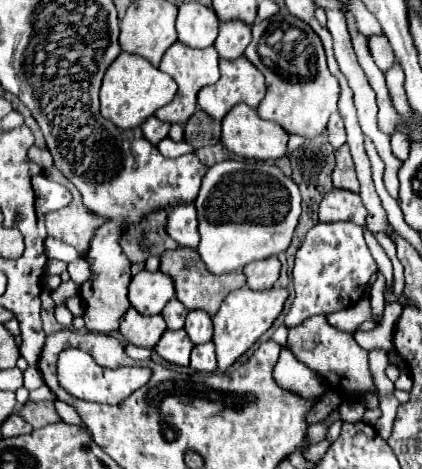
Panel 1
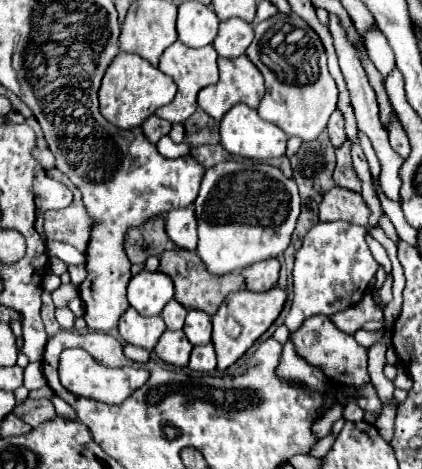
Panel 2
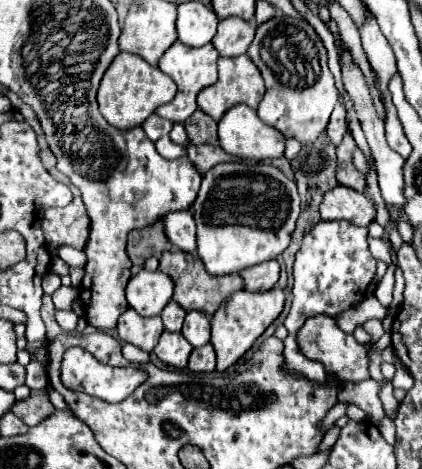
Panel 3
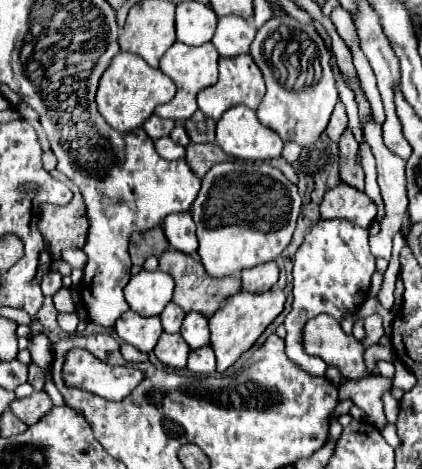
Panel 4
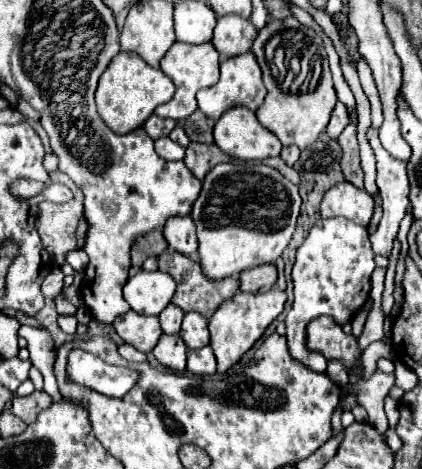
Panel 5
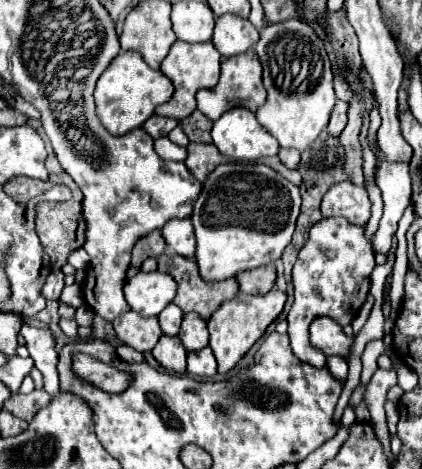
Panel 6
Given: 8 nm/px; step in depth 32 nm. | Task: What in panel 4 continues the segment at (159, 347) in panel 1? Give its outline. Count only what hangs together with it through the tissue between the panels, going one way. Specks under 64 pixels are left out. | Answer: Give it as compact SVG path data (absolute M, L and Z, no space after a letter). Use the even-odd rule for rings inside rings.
M162 334L154 354L156 358L170 368L186 368L186 358L188 358L188 344L184 344L184 338L180 334Z

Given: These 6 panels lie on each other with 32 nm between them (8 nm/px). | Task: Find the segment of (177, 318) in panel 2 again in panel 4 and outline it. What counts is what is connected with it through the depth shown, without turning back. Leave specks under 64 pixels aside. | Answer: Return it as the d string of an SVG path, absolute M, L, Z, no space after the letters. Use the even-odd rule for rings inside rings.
M170 302L170 304L162 310L160 320L162 320L164 332L174 334L174 332L180 332L180 326L182 326L182 320L184 320L184 312L182 312L180 306L176 306L174 302Z

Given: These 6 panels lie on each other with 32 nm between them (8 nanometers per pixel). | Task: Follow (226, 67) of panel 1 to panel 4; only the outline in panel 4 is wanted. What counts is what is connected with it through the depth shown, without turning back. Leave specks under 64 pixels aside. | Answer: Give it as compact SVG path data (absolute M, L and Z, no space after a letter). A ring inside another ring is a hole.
M244 54L244 56L236 56L232 60L228 58L222 58L220 60L220 80L210 86L210 88L204 88L198 92L198 108L212 120L218 120L228 108L232 106L238 106L238 104L244 104L252 110L256 110L262 102L266 94L266 88L264 88L264 80L262 80L262 72L260 68L256 66L256 62L252 62L252 56L250 54Z

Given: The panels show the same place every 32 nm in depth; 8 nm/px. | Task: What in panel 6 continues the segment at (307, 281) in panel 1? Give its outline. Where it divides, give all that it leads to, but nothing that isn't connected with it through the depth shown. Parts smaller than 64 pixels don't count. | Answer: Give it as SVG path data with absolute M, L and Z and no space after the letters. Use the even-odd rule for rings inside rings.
M322 218L308 234L306 244L298 252L298 260L292 270L294 278L294 304L288 312L288 336L292 352L312 366L324 366L324 362L312 362L314 354L320 354L308 344L308 324L318 316L330 316L338 324L352 324L360 306L366 302L370 290L370 272L374 270L374 254L364 238L364 228L350 224L344 218Z

